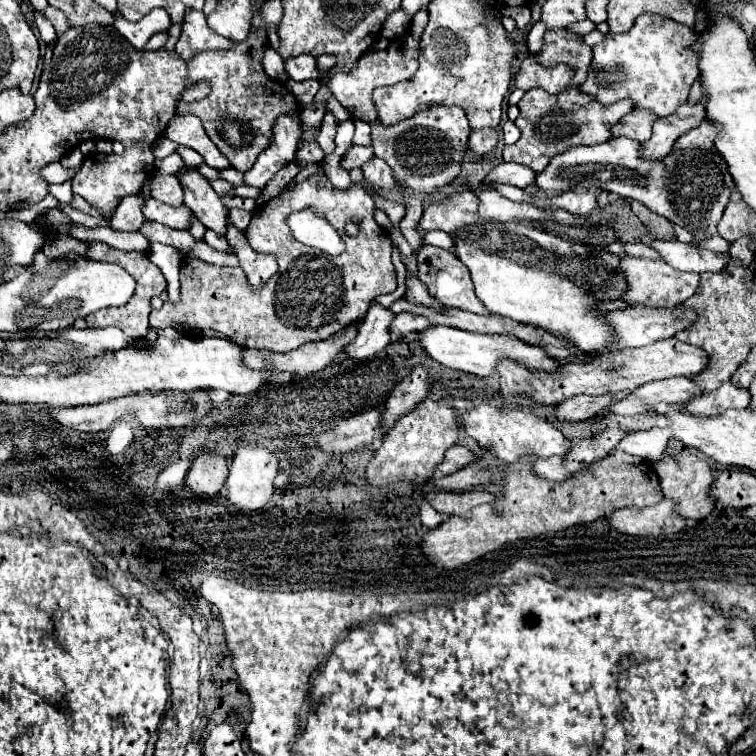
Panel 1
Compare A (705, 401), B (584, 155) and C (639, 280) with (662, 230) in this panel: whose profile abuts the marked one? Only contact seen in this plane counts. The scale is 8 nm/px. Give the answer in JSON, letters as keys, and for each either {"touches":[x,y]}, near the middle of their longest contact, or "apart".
{"A":"apart","B":{"touches":[652,210]},"C":"apart"}

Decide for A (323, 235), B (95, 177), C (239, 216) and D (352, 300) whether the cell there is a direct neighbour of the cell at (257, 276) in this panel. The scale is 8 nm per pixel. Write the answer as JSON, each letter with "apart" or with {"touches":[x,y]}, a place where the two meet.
{"A":"apart","B":"apart","C":{"touches":[235,225]},"D":{"touches":[262,252]}}

